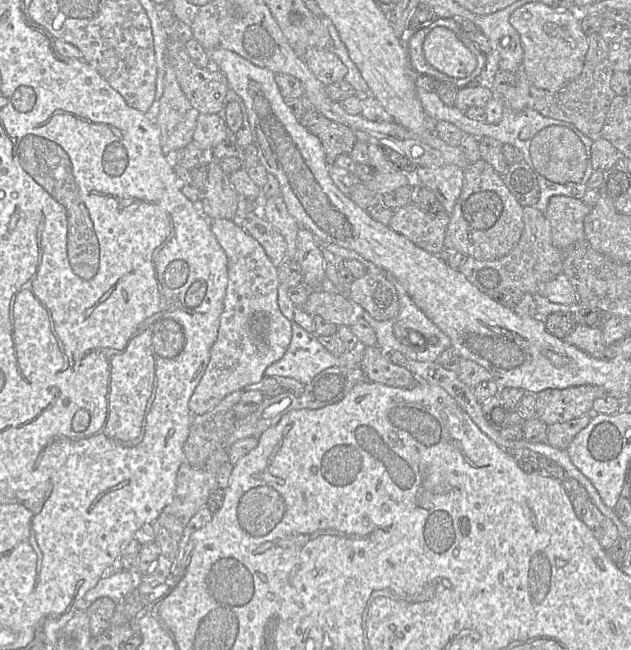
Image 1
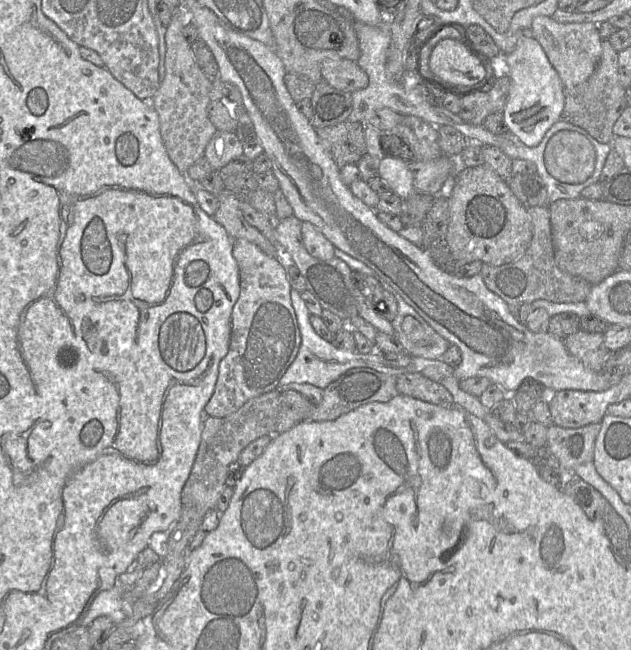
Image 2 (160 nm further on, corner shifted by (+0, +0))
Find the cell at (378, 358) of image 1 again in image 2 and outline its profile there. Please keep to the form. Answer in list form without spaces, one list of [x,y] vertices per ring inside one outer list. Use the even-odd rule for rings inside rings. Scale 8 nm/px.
[[[404,373],[396,376],[396,389],[401,395],[442,407],[450,407],[454,403],[451,393],[441,384],[420,373]]]

